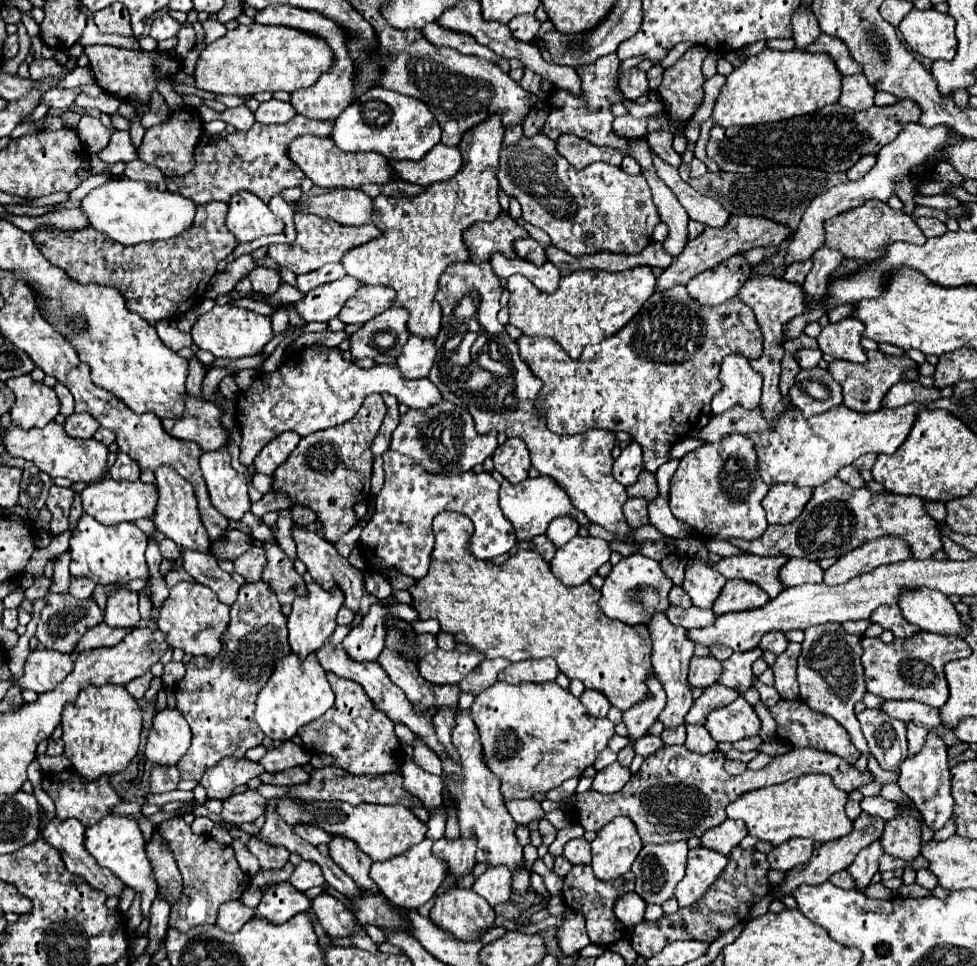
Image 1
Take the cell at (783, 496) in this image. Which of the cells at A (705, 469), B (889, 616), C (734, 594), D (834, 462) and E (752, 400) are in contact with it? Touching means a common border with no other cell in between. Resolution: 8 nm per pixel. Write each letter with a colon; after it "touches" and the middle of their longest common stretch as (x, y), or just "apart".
A: touches (763, 507)
B: apart
C: apart
D: touches (791, 483)
E: apart

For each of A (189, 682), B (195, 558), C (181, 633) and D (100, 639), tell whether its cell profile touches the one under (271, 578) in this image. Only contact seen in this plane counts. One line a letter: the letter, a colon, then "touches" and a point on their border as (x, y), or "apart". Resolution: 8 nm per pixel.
A: touches (272, 591)
B: apart
C: apart
D: apart

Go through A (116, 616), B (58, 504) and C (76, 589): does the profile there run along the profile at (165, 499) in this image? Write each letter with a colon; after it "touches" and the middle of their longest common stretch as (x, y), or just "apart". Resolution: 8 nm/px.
A: apart
B: apart
C: apart

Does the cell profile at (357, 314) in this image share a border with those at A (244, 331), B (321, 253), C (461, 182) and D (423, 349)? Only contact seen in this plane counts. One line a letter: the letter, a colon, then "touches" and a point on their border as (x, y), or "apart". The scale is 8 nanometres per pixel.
A: apart
B: apart
C: touches (384, 285)
D: apart

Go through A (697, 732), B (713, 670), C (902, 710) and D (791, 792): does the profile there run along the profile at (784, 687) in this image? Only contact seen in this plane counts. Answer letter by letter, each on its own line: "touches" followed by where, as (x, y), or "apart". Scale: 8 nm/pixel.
A: apart
B: apart
C: apart
D: apart

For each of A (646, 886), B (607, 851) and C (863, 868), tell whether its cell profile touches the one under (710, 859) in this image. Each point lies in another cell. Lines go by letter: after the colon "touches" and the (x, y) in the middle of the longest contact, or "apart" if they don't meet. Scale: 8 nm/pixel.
A: touches (684, 874)
B: apart
C: apart

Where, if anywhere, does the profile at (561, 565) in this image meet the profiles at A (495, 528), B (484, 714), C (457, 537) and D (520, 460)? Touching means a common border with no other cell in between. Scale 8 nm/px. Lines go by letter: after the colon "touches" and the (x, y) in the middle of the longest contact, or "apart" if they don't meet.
A: apart
B: apart
C: touches (564, 582)
D: apart

